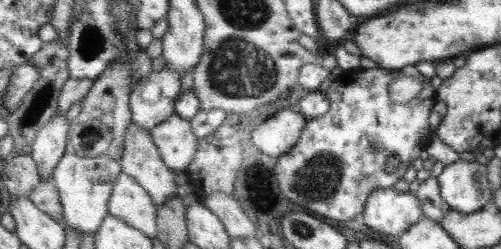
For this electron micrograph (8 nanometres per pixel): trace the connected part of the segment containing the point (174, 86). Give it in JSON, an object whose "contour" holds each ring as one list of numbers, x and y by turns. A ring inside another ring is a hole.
{"contour":[[167,66,141,78,131,94,133,122,150,131,177,113,182,80]]}

